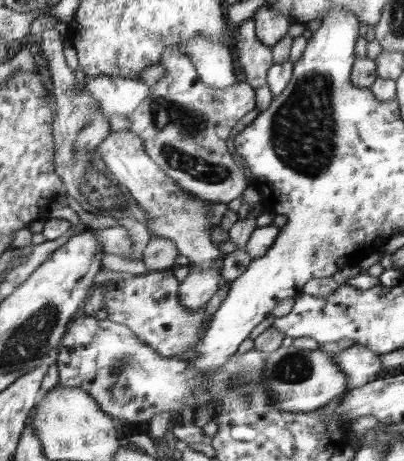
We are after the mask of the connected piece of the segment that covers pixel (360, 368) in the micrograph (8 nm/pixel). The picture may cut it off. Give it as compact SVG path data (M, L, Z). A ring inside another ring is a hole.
M354 344L331 357L344 373L348 390L369 384L385 372L381 354L366 346Z

